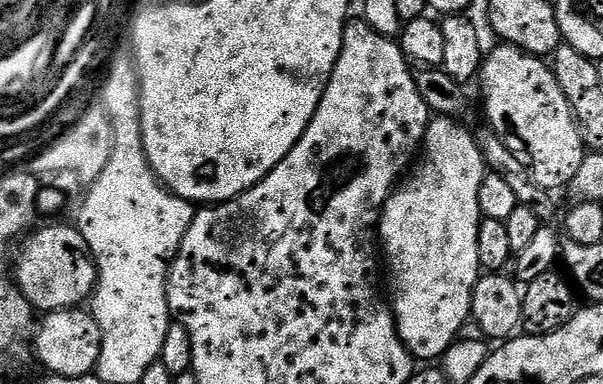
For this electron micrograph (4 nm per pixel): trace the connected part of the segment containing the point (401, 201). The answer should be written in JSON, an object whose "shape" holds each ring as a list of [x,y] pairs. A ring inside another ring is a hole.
{"shape":[[[436,117],[429,122],[419,156],[420,168],[393,190],[380,212],[378,243],[382,248],[383,262],[385,259],[392,270],[392,287],[396,296],[390,299],[390,306],[396,320],[396,332],[400,334],[404,348],[416,361],[439,360],[444,350],[456,342],[463,332],[460,330],[464,322],[469,322],[472,290],[482,274],[478,257],[478,231],[482,220],[478,189],[486,174],[486,164],[477,136],[472,136],[456,122],[460,121],[452,117]]]}

